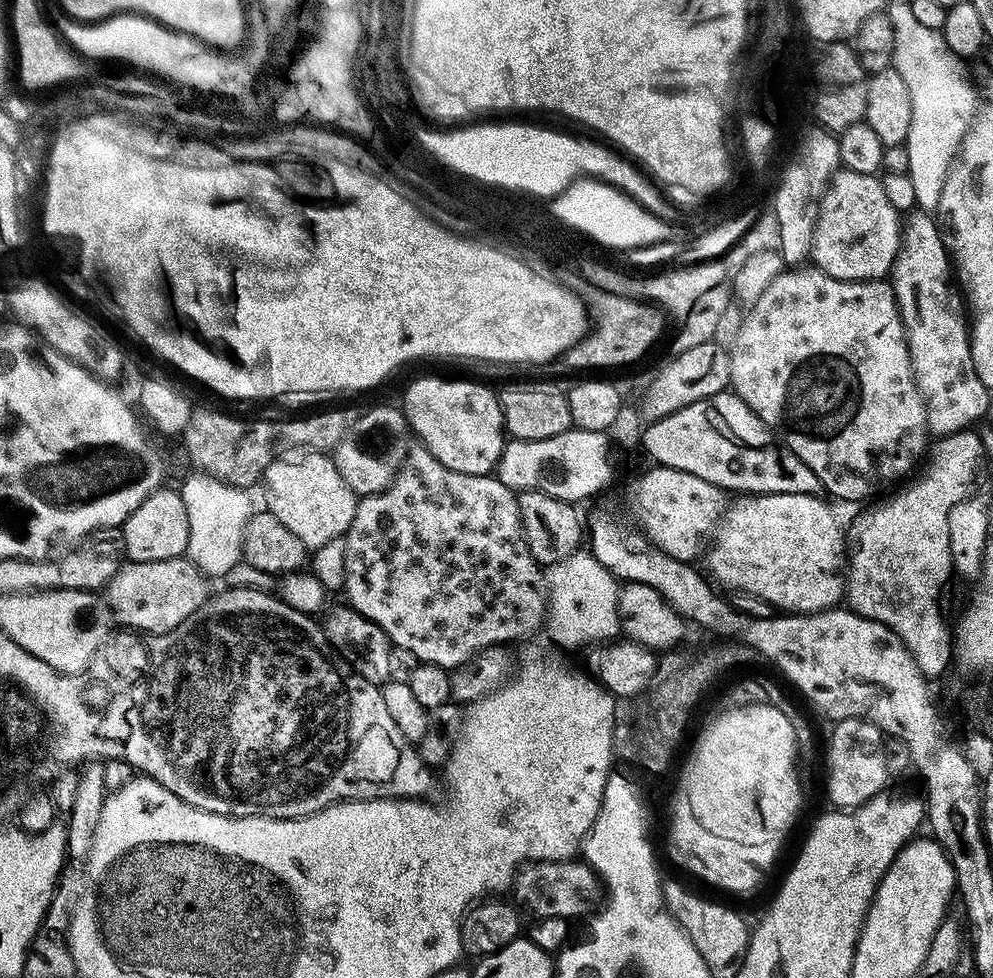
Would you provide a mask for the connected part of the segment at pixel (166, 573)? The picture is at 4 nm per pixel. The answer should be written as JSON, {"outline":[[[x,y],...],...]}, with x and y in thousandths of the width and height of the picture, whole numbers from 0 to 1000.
{"outline":[[[185,569],[167,571],[163,575],[129,573],[121,578],[115,591],[111,591],[107,612],[118,639],[145,648],[170,646],[206,618],[211,608],[209,596],[210,590]]]}

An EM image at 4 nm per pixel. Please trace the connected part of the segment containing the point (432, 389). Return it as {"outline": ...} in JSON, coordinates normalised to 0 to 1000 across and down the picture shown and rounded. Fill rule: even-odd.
{"outline":[[[427,384],[419,389],[407,401],[405,412],[407,426],[411,436],[420,447],[425,449],[426,457],[431,458],[441,470],[461,481],[465,485],[490,487],[501,482],[501,475],[507,468],[510,455],[510,437],[503,404],[494,401],[487,393],[478,393],[475,389],[442,389],[439,384]]]}

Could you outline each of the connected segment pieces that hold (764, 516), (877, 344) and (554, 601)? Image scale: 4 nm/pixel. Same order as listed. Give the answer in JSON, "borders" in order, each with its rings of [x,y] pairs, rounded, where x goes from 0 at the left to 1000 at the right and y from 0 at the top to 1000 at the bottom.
{"borders":[[[[749,505],[741,510],[730,518],[711,564],[713,581],[718,589],[716,592],[722,598],[730,597],[733,601],[742,601],[742,606],[762,609],[777,618],[779,623],[794,628],[832,625],[843,621],[851,612],[852,548],[848,540],[842,537],[841,526],[829,515],[825,506]]],[[[798,272],[783,280],[758,311],[752,312],[749,328],[741,335],[737,352],[733,356],[735,366],[735,397],[767,429],[794,454],[800,462],[824,487],[831,504],[846,511],[870,511],[893,495],[910,487],[937,458],[937,439],[931,409],[918,381],[918,367],[914,361],[914,347],[910,330],[906,327],[898,291],[889,286],[845,286],[836,284],[827,274],[821,272]]],[[[583,562],[568,574],[552,579],[548,585],[548,596],[552,602],[550,646],[552,642],[552,650],[558,657],[568,663],[584,663],[587,658],[600,661],[605,656],[616,656],[625,649],[622,628],[625,598],[614,583],[599,572],[595,563]]]]}

